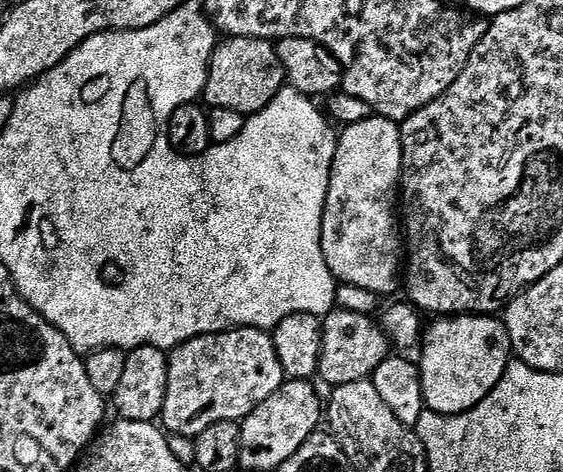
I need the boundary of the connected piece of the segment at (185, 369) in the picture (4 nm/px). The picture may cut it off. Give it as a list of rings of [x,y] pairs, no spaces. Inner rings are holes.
[[[227,329],[225,333],[209,333],[179,345],[176,350],[176,405],[178,425],[182,433],[197,439],[216,425],[225,421],[241,423],[258,409],[269,397],[275,397],[288,378],[276,355],[274,338],[264,329]]]

